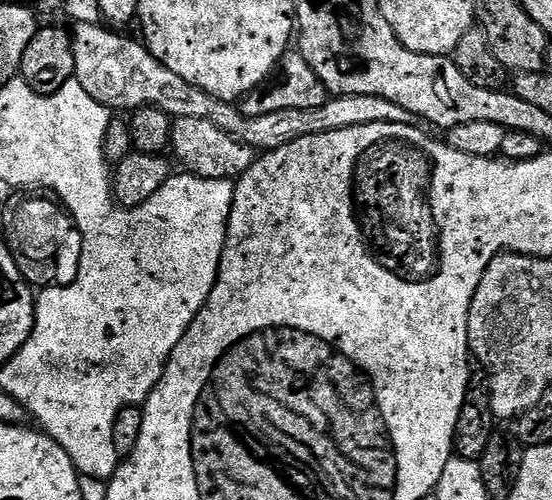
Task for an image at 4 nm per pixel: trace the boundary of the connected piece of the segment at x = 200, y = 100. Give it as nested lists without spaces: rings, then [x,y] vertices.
[[[78,23],[72,28],[71,38],[75,53],[75,78],[104,107],[117,113],[132,113],[140,107],[158,107],[173,119],[195,117],[198,121],[211,121],[211,125],[223,129],[223,133],[231,133],[231,137],[243,145],[251,145],[257,153],[283,149],[283,145],[291,145],[291,141],[299,141],[299,137],[351,129],[355,125],[414,125],[418,122],[415,113],[383,97],[366,95],[329,97],[319,109],[283,109],[280,113],[267,113],[264,117],[243,117],[240,106],[211,97],[211,93],[203,93],[203,89],[191,85],[191,81],[183,81],[183,77],[171,73],[167,65],[159,62],[144,42],[137,40],[136,43],[125,33],[118,33],[98,23]]]

